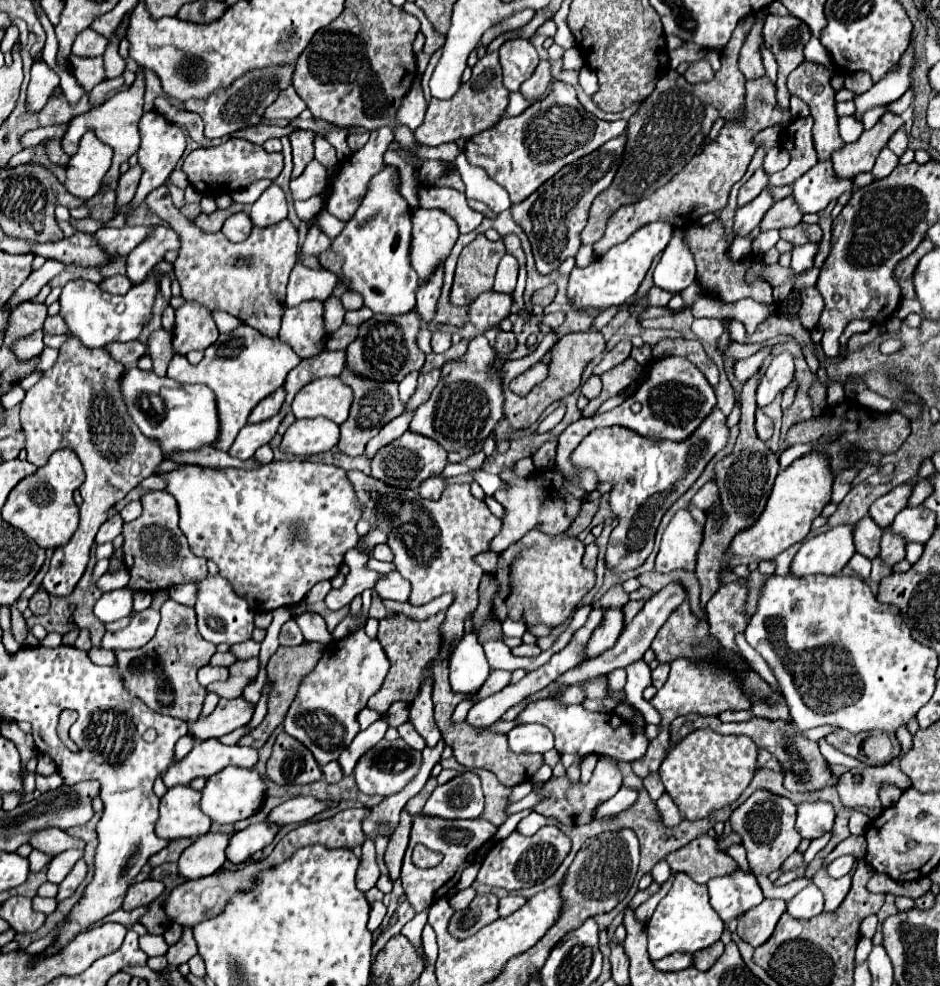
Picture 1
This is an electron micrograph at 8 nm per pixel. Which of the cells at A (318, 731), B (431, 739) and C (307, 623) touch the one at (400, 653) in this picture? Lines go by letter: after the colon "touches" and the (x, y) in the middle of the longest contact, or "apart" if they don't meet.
A: touches (387, 671)
B: touches (419, 690)
C: apart

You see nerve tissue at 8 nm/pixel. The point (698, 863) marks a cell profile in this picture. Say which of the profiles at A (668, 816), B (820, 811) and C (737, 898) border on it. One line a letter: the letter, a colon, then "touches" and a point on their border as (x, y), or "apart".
A: apart
B: apart
C: touches (722, 875)

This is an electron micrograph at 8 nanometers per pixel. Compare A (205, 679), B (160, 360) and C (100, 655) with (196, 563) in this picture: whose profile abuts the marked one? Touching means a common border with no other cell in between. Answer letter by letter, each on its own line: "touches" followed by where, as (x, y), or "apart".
A: apart
B: apart
C: apart

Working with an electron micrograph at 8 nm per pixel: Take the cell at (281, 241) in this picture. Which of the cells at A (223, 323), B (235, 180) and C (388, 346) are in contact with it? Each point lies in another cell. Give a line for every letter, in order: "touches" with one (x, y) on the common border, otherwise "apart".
A: touches (229, 314)
B: apart
C: apart

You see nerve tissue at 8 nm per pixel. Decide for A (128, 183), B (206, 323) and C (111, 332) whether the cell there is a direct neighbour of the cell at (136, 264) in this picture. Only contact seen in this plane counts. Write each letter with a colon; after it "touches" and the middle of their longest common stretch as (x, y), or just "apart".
A: apart
B: apart
C: touches (143, 279)

